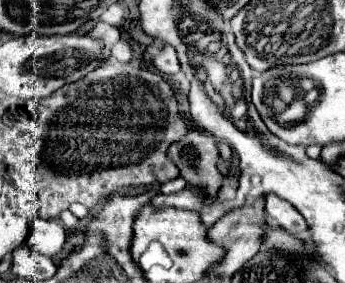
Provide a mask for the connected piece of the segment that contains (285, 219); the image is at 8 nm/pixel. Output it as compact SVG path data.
M267 194L265 210L267 210L267 216L285 230L291 230L291 232L307 232L309 230L307 220L297 212L297 208L293 204L289 204L287 200L279 198L277 194Z

